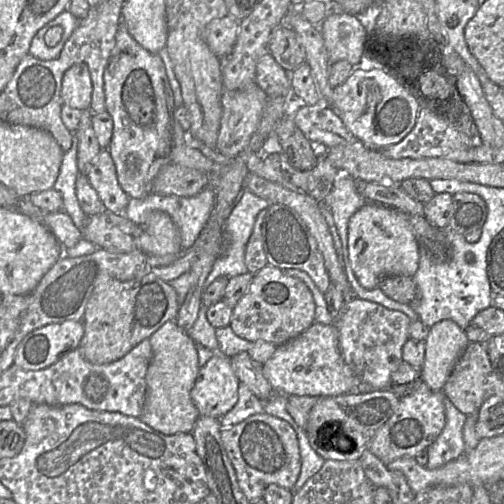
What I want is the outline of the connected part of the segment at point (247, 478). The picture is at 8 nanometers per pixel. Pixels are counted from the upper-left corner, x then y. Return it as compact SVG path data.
M262 412L250 416L232 427L222 428L221 440L235 469L240 489L250 503L263 499L264 490L270 484L293 490L301 472L301 455L297 434L288 422Z

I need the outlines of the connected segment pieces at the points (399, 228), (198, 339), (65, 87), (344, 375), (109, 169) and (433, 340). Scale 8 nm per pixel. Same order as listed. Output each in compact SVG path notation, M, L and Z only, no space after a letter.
M367 202L349 219L348 256L355 277L366 289L376 288L380 280L388 276L413 277L419 267L419 246L407 214Z
M201 305L198 317L188 332L189 337L196 343L200 367L204 366L218 350L216 329L207 320L207 308Z
M77 63L66 70L61 82L61 98L65 105L84 111L89 109L92 81L88 66Z
M314 322L297 337L277 346L272 357L262 364L262 370L275 393L278 394L313 397L339 396L355 391L358 384L363 383L359 382L344 362L339 346L339 331L333 323L325 325Z
M107 148L101 149L92 160L86 175L101 200L103 210L123 213L130 198L118 183L115 166Z
M442 320L430 328L425 340L422 380L433 390L443 390L463 351L470 343L465 331L452 320Z

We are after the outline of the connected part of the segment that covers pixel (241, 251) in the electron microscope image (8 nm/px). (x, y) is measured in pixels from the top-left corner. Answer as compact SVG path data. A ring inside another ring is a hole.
M244 190L231 210L223 228L224 248L208 275L204 288L219 277L232 278L247 272L246 244L251 235L257 214L267 210L270 203L248 190Z

